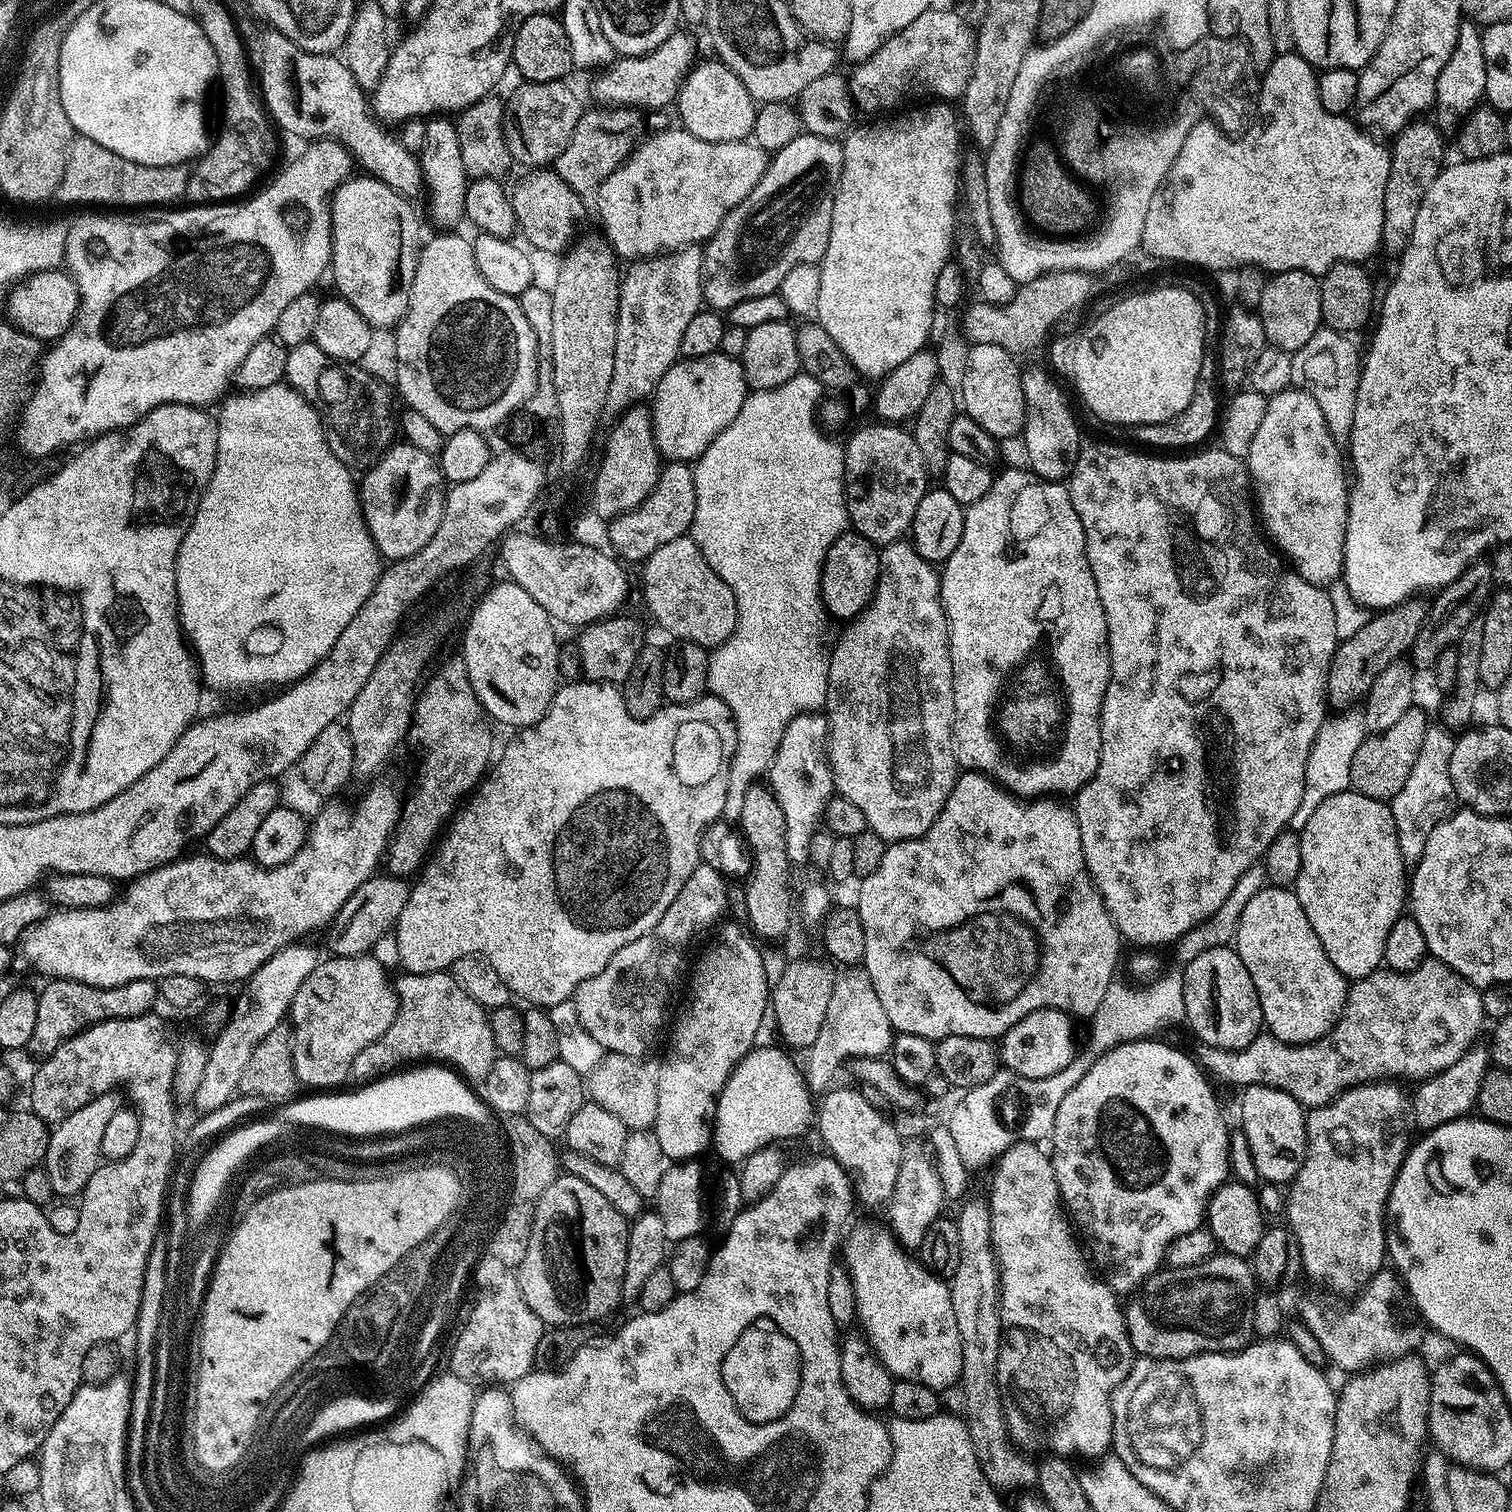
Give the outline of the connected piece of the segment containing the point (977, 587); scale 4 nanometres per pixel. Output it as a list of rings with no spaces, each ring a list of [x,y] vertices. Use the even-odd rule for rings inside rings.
[[[1021,467],[1021,468],[1022,468],[1022,469],[1020,469],[1020,468],[1008,468],[1008,469],[1006,469],[1006,470],[1005,470],[1005,472],[1004,472],[1004,473],[1002,473],[1002,474],[1001,474],[1001,476],[1000,476],[1000,473],[999,473],[999,475],[997,475],[997,476],[996,476],[996,477],[995,477],[995,479],[993,479],[993,481],[992,481],[992,485],[991,485],[991,486],[990,486],[990,490],[986,490],[986,494],[985,494],[985,495],[984,495],[984,496],[983,496],[983,497],[982,497],[982,498],[978,498],[978,502],[974,502],[974,503],[973,503],[973,504],[969,504],[969,505],[967,505],[967,508],[966,508],[966,511],[965,511],[965,513],[964,513],[964,529],[963,529],[963,530],[962,530],[962,542],[958,542],[958,546],[957,546],[957,548],[955,548],[955,550],[954,550],[954,554],[950,554],[950,558],[949,558],[949,559],[948,559],[948,560],[946,560],[946,561],[944,561],[944,563],[943,563],[943,565],[942,565],[942,571],[941,571],[941,572],[940,572],[940,601],[941,601],[941,602],[942,602],[942,606],[943,606],[943,607],[944,607],[944,613],[945,613],[945,614],[946,614],[946,618],[947,618],[947,619],[948,619],[948,645],[949,645],[949,646],[950,646],[950,662],[951,662],[951,663],[952,663],[952,681],[953,681],[953,682],[954,682],[954,704],[1000,704],[1000,702],[1002,702],[1002,704],[1004,704],[1004,702],[1006,702],[1006,704],[1018,704],[1018,700],[1020,700],[1020,698],[1024,698],[1024,696],[1018,696],[1018,692],[1020,692],[1020,688],[1022,688],[1022,694],[1026,694],[1026,692],[1024,692],[1024,688],[1028,688],[1028,696],[1034,696],[1034,700],[1042,700],[1042,714],[1044,714],[1044,720],[1042,720],[1042,726],[1028,726],[1028,724],[1030,724],[1030,720],[1028,720],[1028,722],[1026,722],[1026,726],[1010,726],[1010,716],[994,716],[994,718],[958,718],[958,719],[957,719],[957,720],[956,720],[956,721],[955,721],[955,722],[954,722],[954,726],[953,726],[953,727],[952,727],[952,730],[953,730],[953,733],[954,733],[954,739],[955,739],[955,741],[956,741],[956,763],[957,763],[957,765],[959,765],[959,767],[960,767],[960,768],[961,768],[961,769],[964,769],[964,770],[971,770],[971,771],[973,771],[973,772],[982,772],[982,773],[984,773],[984,775],[985,775],[985,776],[990,776],[990,777],[992,777],[992,779],[993,779],[993,780],[995,780],[995,781],[996,781],[996,783],[997,783],[997,784],[999,784],[999,785],[1001,785],[1001,786],[1005,786],[1005,787],[1006,787],[1006,788],[1007,788],[1007,789],[1008,789],[1008,790],[1009,790],[1009,791],[1010,791],[1010,792],[1011,792],[1011,793],[1014,793],[1014,794],[1015,794],[1015,795],[1016,795],[1016,796],[1017,796],[1017,797],[1020,797],[1020,798],[1040,798],[1040,797],[1043,797],[1043,796],[1044,796],[1044,795],[1045,795],[1045,794],[1060,794],[1060,793],[1056,793],[1056,792],[1069,792],[1069,794],[1075,794],[1075,793],[1077,793],[1077,792],[1079,792],[1079,790],[1080,790],[1080,788],[1081,788],[1081,786],[1082,786],[1082,785],[1084,785],[1084,784],[1085,784],[1085,783],[1086,783],[1086,782],[1090,782],[1090,781],[1091,781],[1091,780],[1092,780],[1092,779],[1093,779],[1093,778],[1094,778],[1094,774],[1095,774],[1095,773],[1096,773],[1096,771],[1097,771],[1097,770],[1098,770],[1098,762],[1099,762],[1099,761],[1100,761],[1100,711],[1101,711],[1101,710],[1102,710],[1102,702],[1103,702],[1103,701],[1104,701],[1104,695],[1105,695],[1105,694],[1106,694],[1106,686],[1107,686],[1107,685],[1108,685],[1108,679],[1109,679],[1109,678],[1110,678],[1110,654],[1109,654],[1109,653],[1108,653],[1108,631],[1107,631],[1107,630],[1106,630],[1106,614],[1105,614],[1105,613],[1104,613],[1104,611],[1103,611],[1103,610],[1102,610],[1102,598],[1098,598],[1098,586],[1097,586],[1097,585],[1096,585],[1096,583],[1095,583],[1095,582],[1094,582],[1094,574],[1093,574],[1093,573],[1092,573],[1092,571],[1091,571],[1091,570],[1090,570],[1090,562],[1089,562],[1089,561],[1088,561],[1088,559],[1087,559],[1087,558],[1086,558],[1086,538],[1085,538],[1085,537],[1084,537],[1084,531],[1083,531],[1083,530],[1082,530],[1082,522],[1081,522],[1081,521],[1080,521],[1080,519],[1079,519],[1079,518],[1078,518],[1078,510],[1074,510],[1074,502],[1070,502],[1070,494],[1069,494],[1069,493],[1068,493],[1068,490],[1067,490],[1067,487],[1065,487],[1065,485],[1064,485],[1064,484],[1063,484],[1063,483],[1060,483],[1060,482],[1057,482],[1057,481],[1054,481],[1054,480],[1043,480],[1043,479],[1042,479],[1042,478],[1041,478],[1041,477],[1040,477],[1040,476],[1038,476],[1038,475],[1036,475],[1036,473],[1035,473],[1035,472],[1033,472],[1033,471],[1031,471],[1031,470],[1025,470],[1025,469],[1024,469],[1024,468],[1023,468],[1023,467]]]

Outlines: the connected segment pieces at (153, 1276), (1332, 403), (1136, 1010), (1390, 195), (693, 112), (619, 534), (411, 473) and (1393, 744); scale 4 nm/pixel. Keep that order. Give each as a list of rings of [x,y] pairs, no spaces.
[[[157,1236],[151,1244],[150,1254],[147,1256],[146,1271],[143,1274],[142,1301],[139,1303],[139,1314],[134,1329],[136,1340],[134,1342],[134,1374],[132,1373],[131,1377],[131,1414],[128,1422],[128,1439],[125,1445],[126,1479],[129,1484],[140,1481],[142,1476],[145,1434],[151,1399],[153,1398],[154,1371],[156,1369],[156,1336],[164,1304],[165,1260],[168,1250],[168,1237]]]
[[[1321,326],[1314,338],[1306,342],[1306,346],[1292,353],[1293,385],[1310,394],[1314,402],[1318,402],[1318,407],[1322,409],[1322,418],[1326,418],[1326,426],[1338,442],[1347,442],[1354,426],[1354,402],[1362,367],[1361,349],[1356,349],[1348,340],[1351,339],[1345,333]]]
[[[1179,971],[1160,981],[1158,986],[1148,987],[1146,992],[1134,990],[1120,980],[1113,980],[1106,988],[1106,995],[1098,1010],[1090,1018],[1090,1036],[1086,1038],[1086,1044],[1092,1047],[1092,1052],[1104,1056],[1118,1045],[1155,1037],[1168,1023],[1181,1023],[1184,1014],[1184,978]]]
[[[1417,118],[1411,124],[1395,133],[1391,141],[1390,174],[1386,178],[1386,198],[1384,199],[1384,221],[1382,222],[1382,248],[1386,253],[1399,254],[1408,244],[1410,234],[1414,230],[1414,222],[1418,219],[1418,210],[1422,207],[1422,198],[1426,198],[1426,190],[1434,182],[1434,178],[1442,175],[1445,167],[1444,136],[1445,133],[1431,119]]]
[[[718,58],[701,59],[692,65],[676,95],[674,108],[680,111],[679,123],[684,131],[706,142],[748,140],[756,117],[757,101],[742,86],[742,82]]]
[[[688,462],[665,463],[660,481],[656,483],[651,495],[640,504],[639,508],[614,517],[607,525],[608,540],[617,548],[615,551],[625,561],[643,562],[650,554],[654,554],[654,550],[658,550],[658,546],[666,546],[666,542],[674,542],[674,538],[691,533],[696,509],[693,469],[693,465]]]
[[[396,442],[374,461],[363,476],[364,481],[361,479],[358,484],[360,505],[368,532],[374,538],[376,549],[379,550],[381,557],[385,561],[395,562],[418,554],[418,550],[422,550],[422,546],[426,546],[426,542],[434,538],[434,530],[438,530],[438,522],[442,522],[444,513],[446,481],[440,473],[437,457],[426,454],[426,450],[418,450],[418,446]]]
[[[1413,706],[1394,726],[1365,738],[1362,746],[1358,746],[1358,754],[1354,754],[1354,762],[1350,762],[1352,788],[1366,794],[1366,798],[1391,802],[1398,790],[1402,790],[1414,761],[1418,759],[1418,750],[1422,750],[1422,738],[1426,738],[1429,723],[1430,717],[1419,706]]]

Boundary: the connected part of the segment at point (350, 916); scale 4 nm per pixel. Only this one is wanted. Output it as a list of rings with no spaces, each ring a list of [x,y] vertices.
[[[373,874],[366,882],[346,898],[346,902],[336,911],[336,917],[327,925],[328,952],[334,956],[366,956],[378,942],[378,938],[389,935],[396,927],[396,920],[406,906],[410,891],[409,883],[403,877],[387,874]]]

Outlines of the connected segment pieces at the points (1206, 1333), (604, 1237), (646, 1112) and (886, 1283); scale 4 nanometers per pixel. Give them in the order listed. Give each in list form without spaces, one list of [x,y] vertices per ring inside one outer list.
[[[1215,1254],[1194,1266],[1168,1266],[1157,1270],[1136,1289],[1129,1299],[1133,1300],[1124,1308],[1124,1321],[1133,1353],[1137,1357],[1149,1356],[1155,1360],[1181,1360],[1203,1352],[1238,1352],[1254,1340],[1252,1315],[1257,1291],[1258,1281],[1252,1265],[1243,1256]]]
[[[557,1175],[555,1182],[550,1186],[546,1186],[546,1190],[538,1197],[536,1202],[539,1204],[540,1210],[536,1219],[535,1232],[533,1233],[532,1249],[529,1249],[528,1260],[524,1266],[526,1274],[521,1275],[521,1283],[524,1288],[523,1295],[528,1298],[529,1305],[536,1308],[536,1312],[540,1314],[545,1326],[567,1326],[570,1324],[590,1324],[603,1321],[603,1316],[610,1315],[615,1310],[616,1303],[622,1300],[629,1221],[618,1210],[614,1210],[614,1206],[610,1206],[610,1202],[606,1202],[606,1198],[602,1198],[602,1194],[598,1194],[598,1190],[594,1190],[594,1186],[589,1186],[587,1182],[582,1182],[582,1178],[577,1176]]]
[[[613,1052],[605,1054],[598,1066],[586,1076],[586,1096],[602,1110],[610,1110],[618,1122],[622,1122],[633,1132],[651,1129],[658,1114],[658,1086],[653,1069],[634,1056],[623,1056]]]
[[[891,1231],[854,1237],[848,1248],[846,1264],[852,1273],[852,1285],[856,1290],[856,1310],[859,1319],[864,1319],[864,1324],[868,1327],[866,1334],[872,1341],[876,1355],[893,1377],[945,1390],[959,1385],[964,1370],[962,1338],[958,1332],[958,1318],[954,1318],[952,1290],[936,1273],[928,1271],[923,1263],[914,1264],[909,1258],[911,1257],[906,1255]]]

